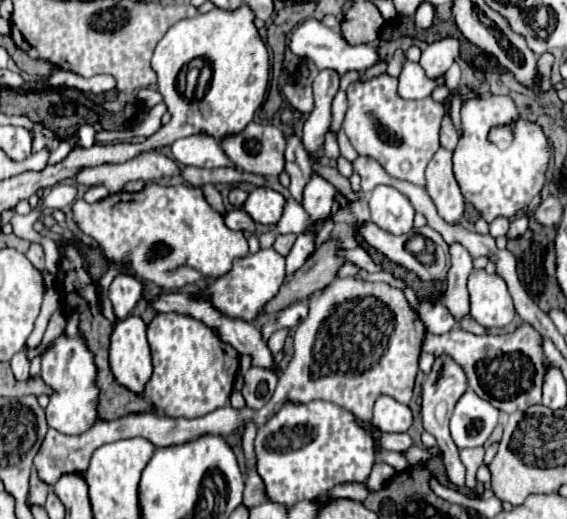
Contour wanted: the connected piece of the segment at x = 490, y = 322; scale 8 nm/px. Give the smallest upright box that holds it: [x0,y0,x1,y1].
[467,269,513,329]

